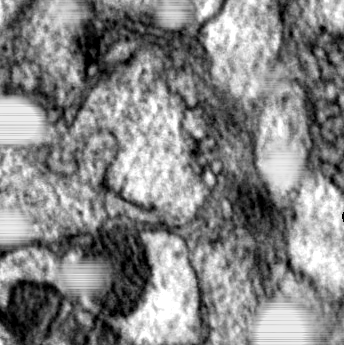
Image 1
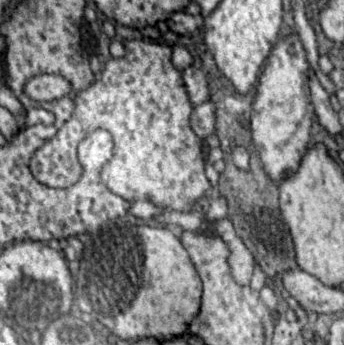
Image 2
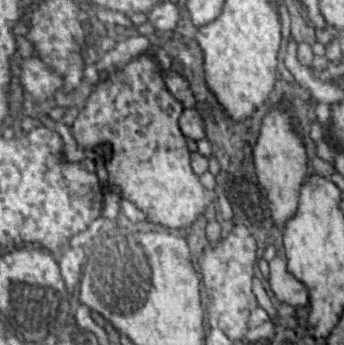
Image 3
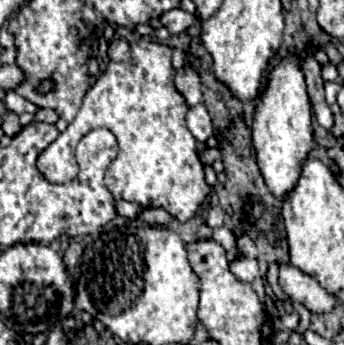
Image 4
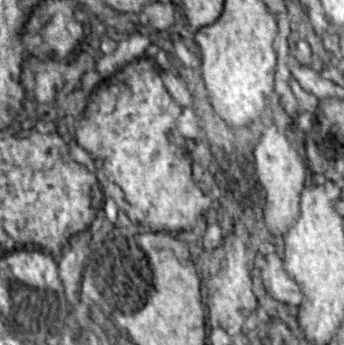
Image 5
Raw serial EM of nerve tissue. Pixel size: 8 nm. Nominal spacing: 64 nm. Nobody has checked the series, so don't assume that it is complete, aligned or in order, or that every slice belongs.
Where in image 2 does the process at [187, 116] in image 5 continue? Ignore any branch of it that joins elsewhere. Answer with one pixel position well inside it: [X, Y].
[203, 120]

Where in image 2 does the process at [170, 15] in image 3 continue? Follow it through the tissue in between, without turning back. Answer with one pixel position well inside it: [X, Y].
[181, 23]

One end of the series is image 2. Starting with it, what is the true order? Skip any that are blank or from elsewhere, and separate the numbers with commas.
2, 4, 1, 3, 5

